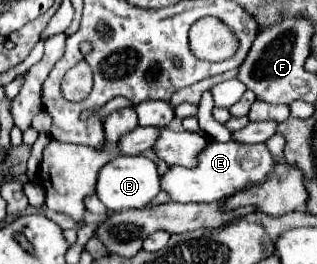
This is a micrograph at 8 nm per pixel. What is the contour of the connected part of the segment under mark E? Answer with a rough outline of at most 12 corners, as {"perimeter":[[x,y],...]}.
{"perimeter":[[211,141],[195,167],[173,165],[161,191],[211,203],[259,183],[275,159],[263,143]]}

